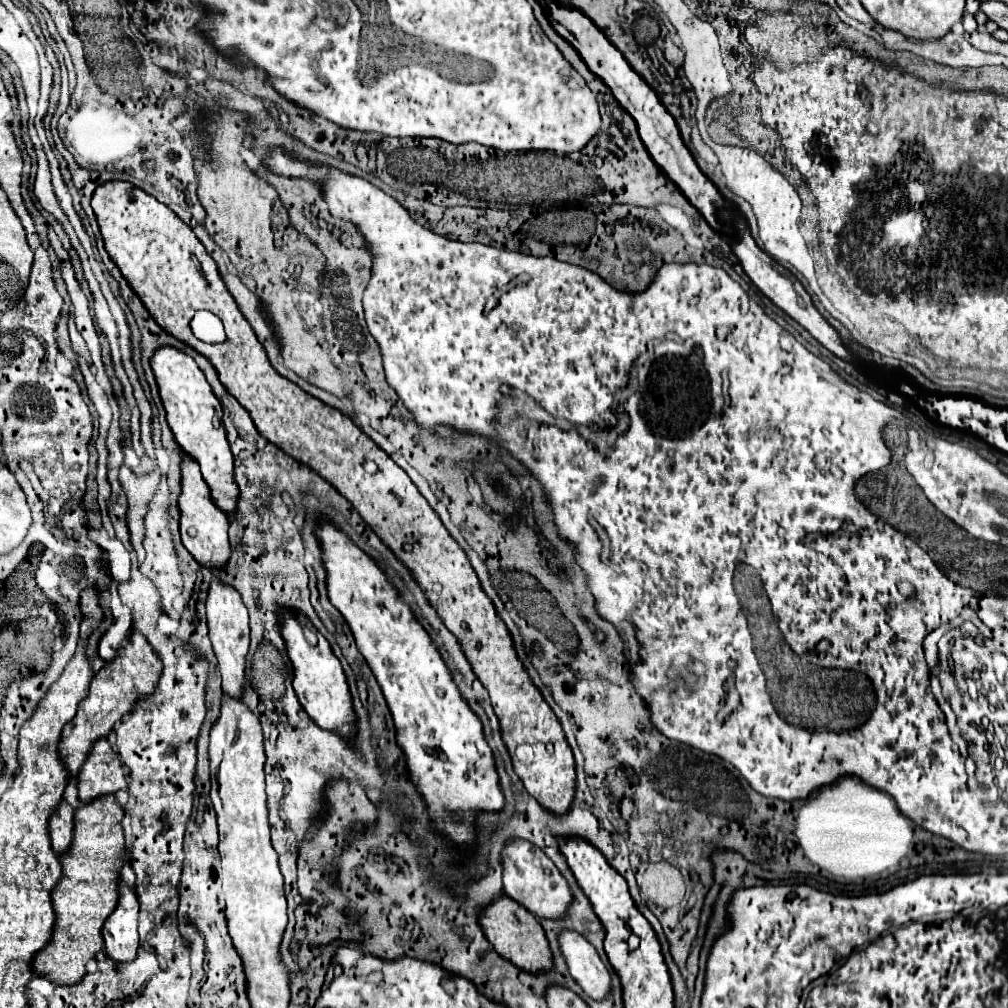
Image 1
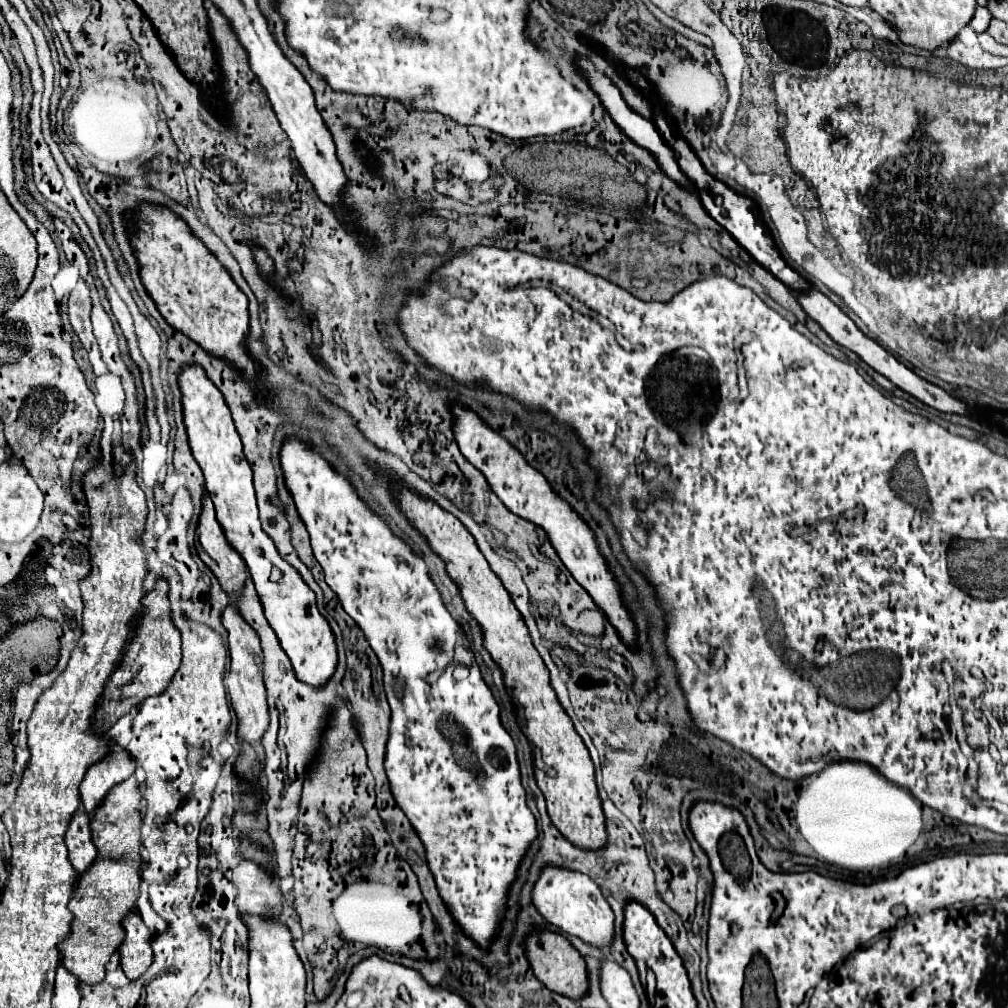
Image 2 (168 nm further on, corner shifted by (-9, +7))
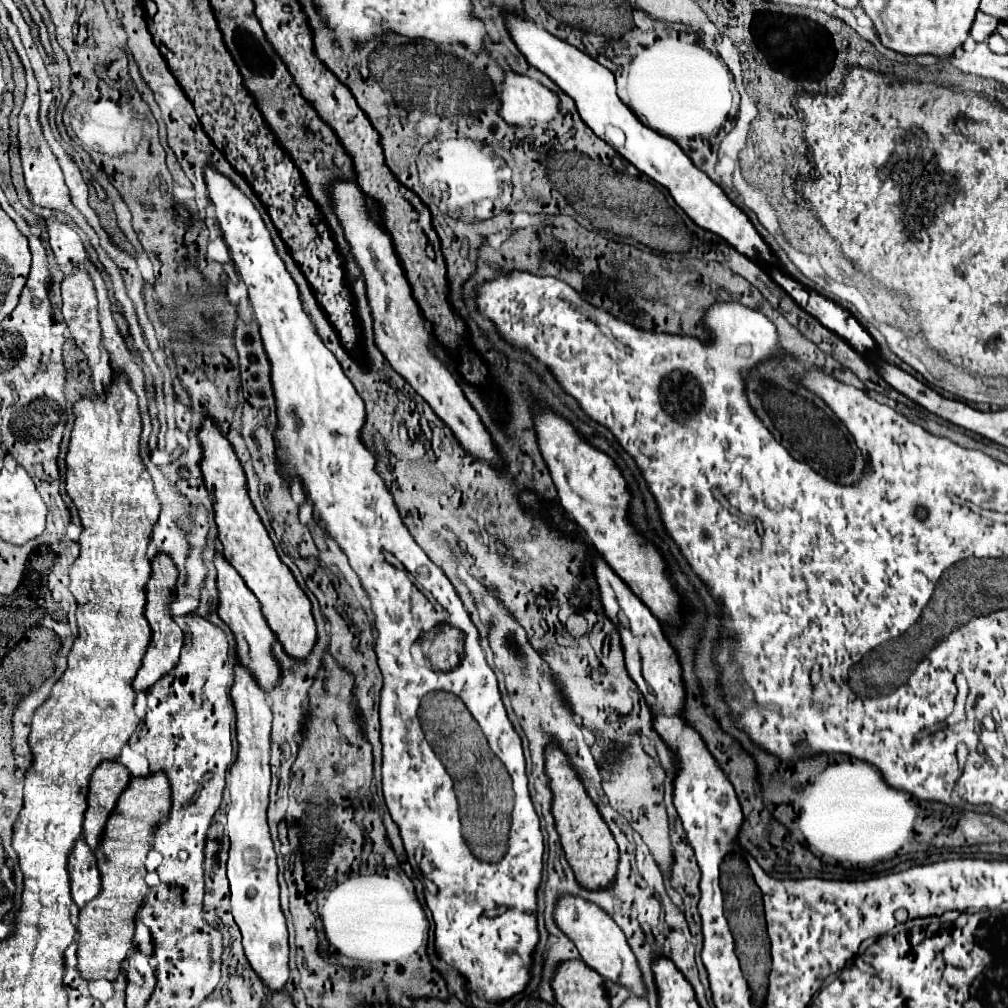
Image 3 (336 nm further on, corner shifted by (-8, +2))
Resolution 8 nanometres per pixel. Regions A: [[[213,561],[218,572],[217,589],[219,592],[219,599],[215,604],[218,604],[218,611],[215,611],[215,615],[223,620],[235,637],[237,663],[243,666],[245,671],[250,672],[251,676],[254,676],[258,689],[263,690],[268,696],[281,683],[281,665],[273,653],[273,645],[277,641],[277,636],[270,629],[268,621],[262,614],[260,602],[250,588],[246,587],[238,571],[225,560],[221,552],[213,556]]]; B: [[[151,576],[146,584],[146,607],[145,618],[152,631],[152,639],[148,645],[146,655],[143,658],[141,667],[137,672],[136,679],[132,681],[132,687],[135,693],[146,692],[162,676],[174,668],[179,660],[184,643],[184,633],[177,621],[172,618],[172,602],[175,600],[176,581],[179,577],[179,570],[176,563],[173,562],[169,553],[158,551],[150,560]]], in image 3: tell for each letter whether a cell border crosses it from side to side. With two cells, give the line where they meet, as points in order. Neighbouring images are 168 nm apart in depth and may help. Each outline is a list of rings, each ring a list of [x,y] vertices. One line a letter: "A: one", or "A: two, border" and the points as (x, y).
A: one
B: one

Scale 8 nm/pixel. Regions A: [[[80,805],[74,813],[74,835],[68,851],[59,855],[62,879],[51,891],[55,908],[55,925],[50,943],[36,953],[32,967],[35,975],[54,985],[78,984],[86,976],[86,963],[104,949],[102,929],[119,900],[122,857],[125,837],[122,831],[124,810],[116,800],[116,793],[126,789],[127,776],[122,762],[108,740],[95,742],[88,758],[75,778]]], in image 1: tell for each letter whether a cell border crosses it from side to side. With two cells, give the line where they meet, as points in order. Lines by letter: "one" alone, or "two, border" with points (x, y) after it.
A: two, border (115, 794), (100, 795), (89, 802), (80, 804)

